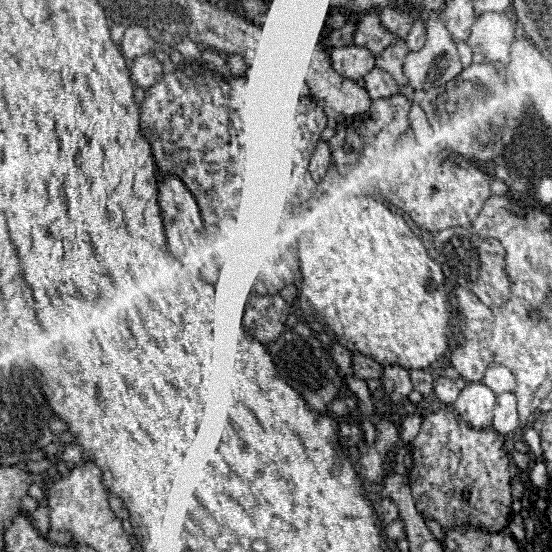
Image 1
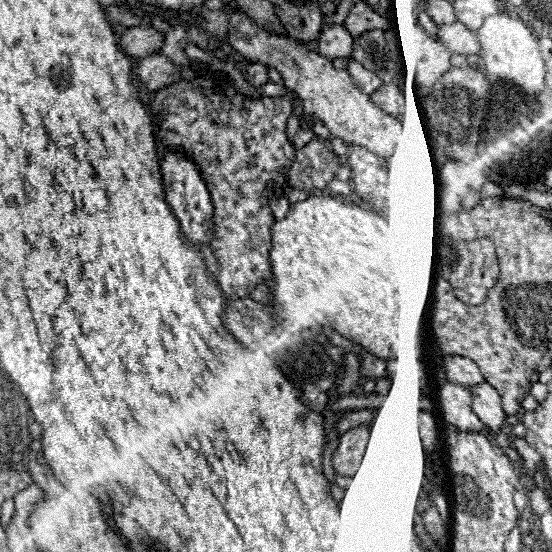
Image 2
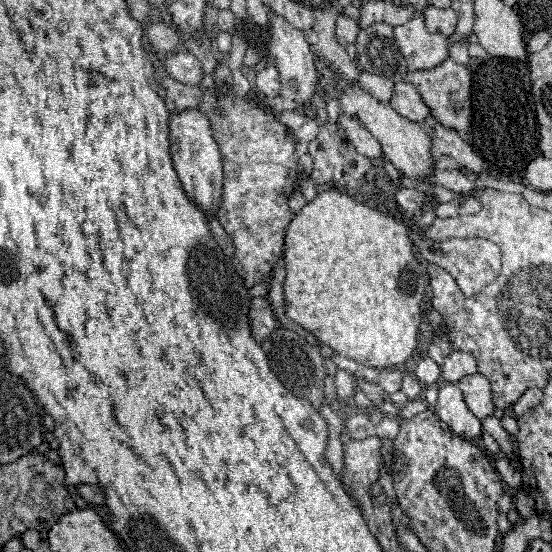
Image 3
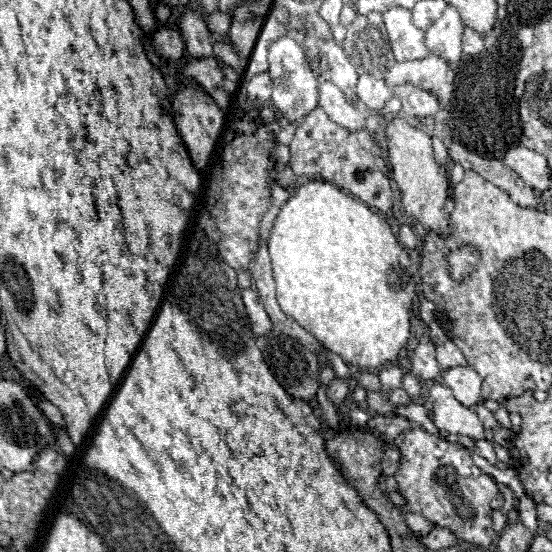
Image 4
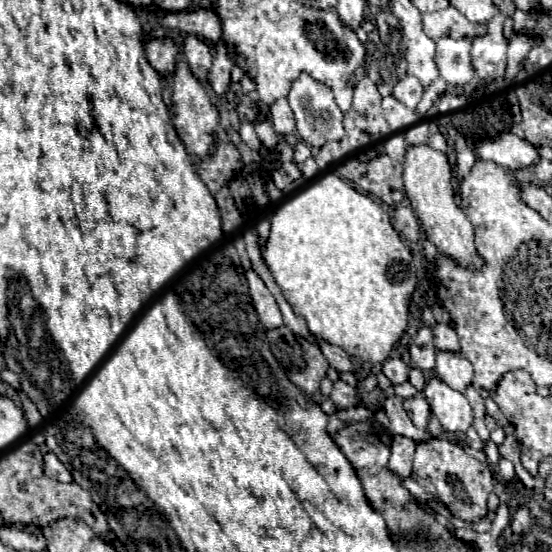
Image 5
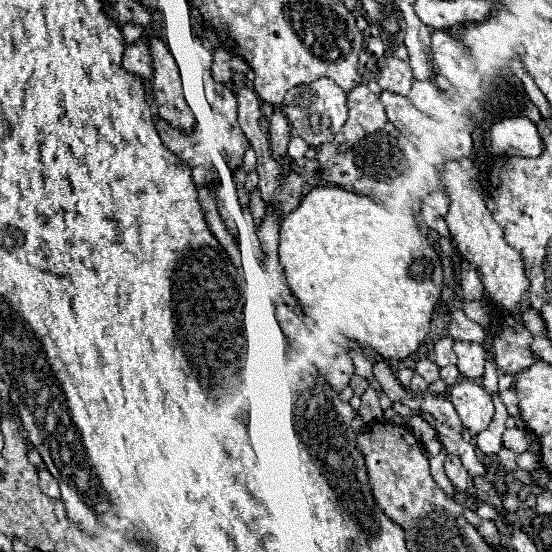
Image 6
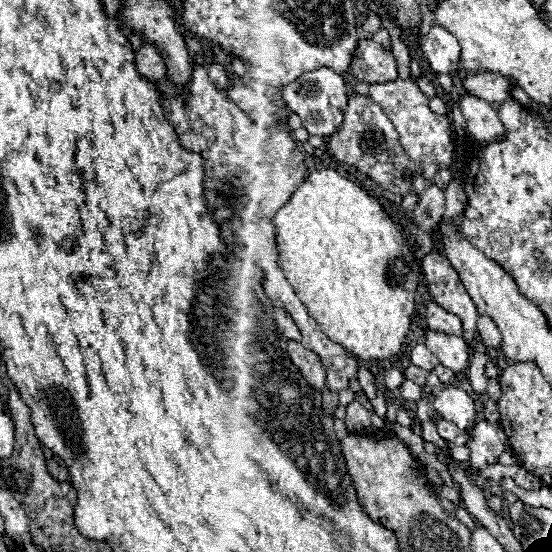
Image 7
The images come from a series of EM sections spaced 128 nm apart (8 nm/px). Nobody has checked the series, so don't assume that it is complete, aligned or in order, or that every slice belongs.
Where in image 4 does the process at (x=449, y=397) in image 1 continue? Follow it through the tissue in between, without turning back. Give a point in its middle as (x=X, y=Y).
(x=425, y=368)

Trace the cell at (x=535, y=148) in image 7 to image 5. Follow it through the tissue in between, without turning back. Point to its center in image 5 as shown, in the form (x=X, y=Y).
(x=532, y=310)

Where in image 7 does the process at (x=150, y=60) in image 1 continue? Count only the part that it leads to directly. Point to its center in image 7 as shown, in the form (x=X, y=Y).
(x=217, y=74)

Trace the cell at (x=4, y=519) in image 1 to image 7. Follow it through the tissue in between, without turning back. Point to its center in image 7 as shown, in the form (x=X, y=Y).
(x=50, y=505)

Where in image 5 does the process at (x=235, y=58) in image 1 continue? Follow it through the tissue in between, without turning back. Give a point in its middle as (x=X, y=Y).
(x=283, y=119)

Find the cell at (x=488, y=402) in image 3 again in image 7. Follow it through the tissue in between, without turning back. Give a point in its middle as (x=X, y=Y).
(x=453, y=351)

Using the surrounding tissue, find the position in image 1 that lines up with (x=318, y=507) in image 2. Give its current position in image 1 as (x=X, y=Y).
(x=362, y=517)

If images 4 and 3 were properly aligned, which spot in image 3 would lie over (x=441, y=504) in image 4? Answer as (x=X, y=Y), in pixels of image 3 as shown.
(x=446, y=506)

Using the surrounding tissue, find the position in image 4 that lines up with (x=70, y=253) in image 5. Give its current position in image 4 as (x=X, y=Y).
(x=72, y=247)

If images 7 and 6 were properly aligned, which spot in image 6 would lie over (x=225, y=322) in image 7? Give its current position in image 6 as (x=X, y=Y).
(x=210, y=321)

